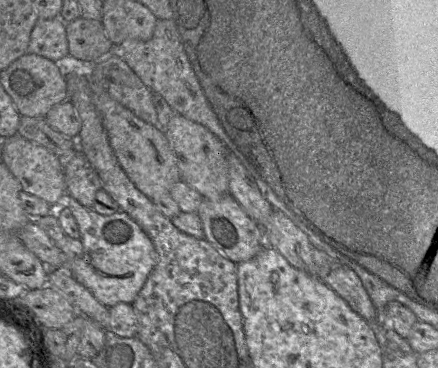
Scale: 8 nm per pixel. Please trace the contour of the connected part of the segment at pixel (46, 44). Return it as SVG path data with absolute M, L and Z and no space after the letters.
M60 16L37 20L28 46L28 53L58 61L69 56L66 23Z

